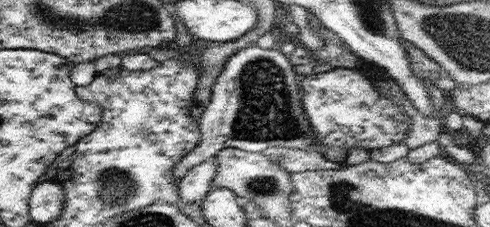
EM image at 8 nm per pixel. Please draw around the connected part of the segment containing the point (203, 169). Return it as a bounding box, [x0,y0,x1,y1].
[179,159,218,203]

